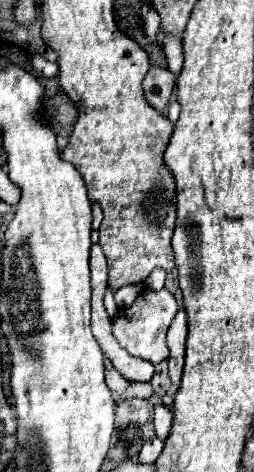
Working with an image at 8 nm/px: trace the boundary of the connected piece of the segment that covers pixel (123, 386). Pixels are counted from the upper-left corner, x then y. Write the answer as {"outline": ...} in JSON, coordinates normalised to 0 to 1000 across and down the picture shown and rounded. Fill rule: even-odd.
{"outline":[[[413,763],[413,809],[429,818],[429,826],[453,835],[453,839],[476,839],[484,831],[500,831],[500,822],[516,818],[508,805],[492,805],[445,775],[429,763]]]}

